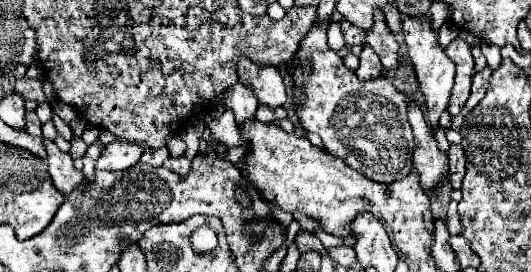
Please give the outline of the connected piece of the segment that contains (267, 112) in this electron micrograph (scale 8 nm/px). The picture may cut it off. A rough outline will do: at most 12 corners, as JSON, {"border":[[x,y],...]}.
{"border":[[257,108],[257,120],[273,124],[287,118],[287,110],[279,108]]}

